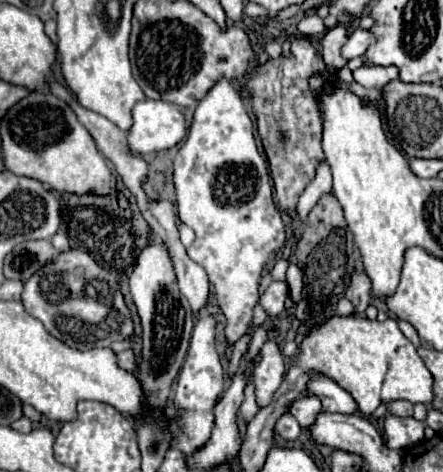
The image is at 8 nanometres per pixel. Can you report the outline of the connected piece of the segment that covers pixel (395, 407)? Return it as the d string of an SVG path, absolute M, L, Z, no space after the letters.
M394 401L388 405L388 409L392 415L398 415L398 417L412 415L412 403L410 401Z

